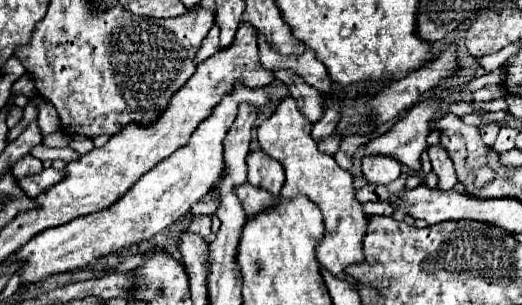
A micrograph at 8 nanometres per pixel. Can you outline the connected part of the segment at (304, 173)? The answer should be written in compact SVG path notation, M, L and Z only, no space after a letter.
M292 96L282 98L276 112L258 126L258 142L262 150L278 160L284 166L286 182L282 186L280 195L292 198L296 194L306 194L314 204L320 206L324 216L324 238L318 244L316 258L322 268L332 272L338 278L346 278L354 284L350 276L346 276L346 266L354 262L362 262L362 238L366 234L368 218L364 216L362 204L356 200L356 190L352 188L350 172L342 170L336 160L318 150L312 138L312 126L302 118L302 112L296 106Z

